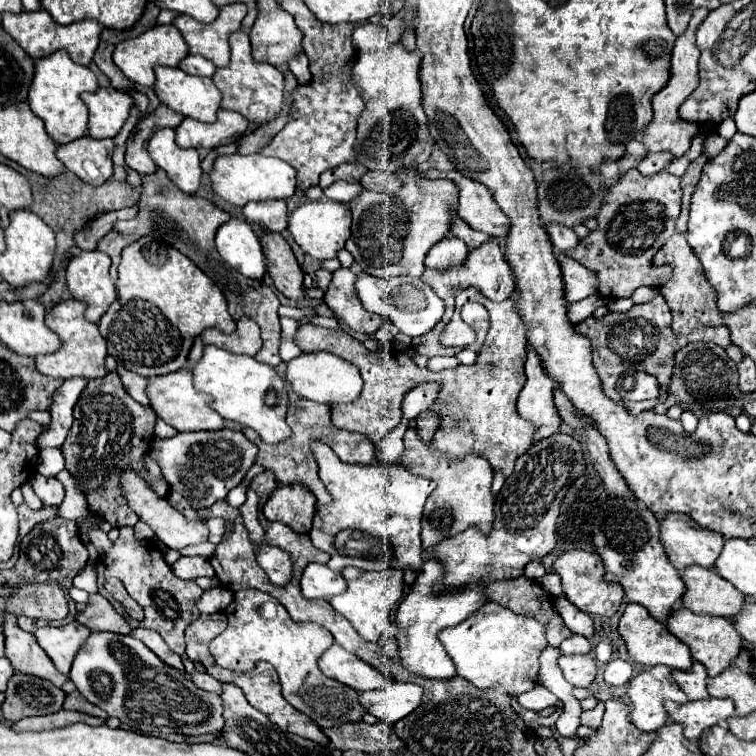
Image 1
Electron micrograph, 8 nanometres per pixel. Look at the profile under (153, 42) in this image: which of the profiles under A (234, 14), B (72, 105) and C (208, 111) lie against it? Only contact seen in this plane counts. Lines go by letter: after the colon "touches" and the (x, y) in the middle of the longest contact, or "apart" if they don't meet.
A: touches (182, 36)
B: apart
C: touches (162, 66)

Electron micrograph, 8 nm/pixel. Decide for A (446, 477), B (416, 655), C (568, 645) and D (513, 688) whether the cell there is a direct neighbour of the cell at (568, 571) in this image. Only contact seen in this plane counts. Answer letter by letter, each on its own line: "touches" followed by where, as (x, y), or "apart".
A: apart
B: apart
C: apart
D: apart

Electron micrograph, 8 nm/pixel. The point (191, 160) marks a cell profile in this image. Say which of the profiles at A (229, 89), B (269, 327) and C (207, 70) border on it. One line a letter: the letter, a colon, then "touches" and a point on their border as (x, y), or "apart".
A: apart
B: touches (174, 183)
C: apart

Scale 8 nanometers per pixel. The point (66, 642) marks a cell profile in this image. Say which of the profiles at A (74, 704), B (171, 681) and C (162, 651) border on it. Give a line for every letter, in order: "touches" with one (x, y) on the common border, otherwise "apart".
A: apart
B: touches (77, 652)
C: apart

